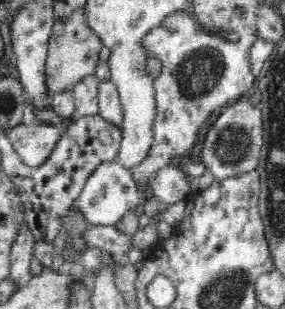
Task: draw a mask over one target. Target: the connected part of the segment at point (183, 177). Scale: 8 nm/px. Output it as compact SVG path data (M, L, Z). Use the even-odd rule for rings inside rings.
M168 164L159 169L151 183L151 195L164 204L185 202L192 194L189 188L189 177L180 166Z

